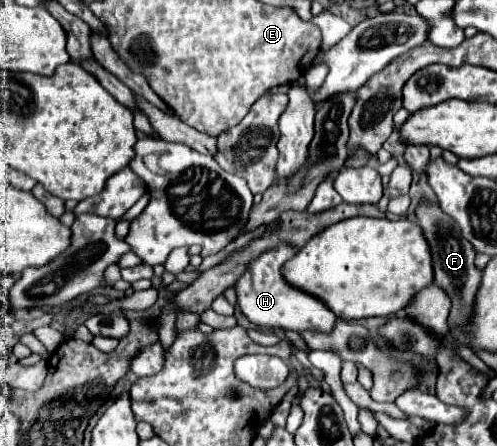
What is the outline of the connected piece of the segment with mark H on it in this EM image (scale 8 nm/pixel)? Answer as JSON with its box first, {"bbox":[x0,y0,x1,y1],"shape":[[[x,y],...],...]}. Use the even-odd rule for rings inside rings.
{"bbox":[237,245,335,331],"shape":[[[283,245],[271,249],[271,253],[263,253],[259,261],[253,263],[253,269],[249,267],[245,275],[237,281],[237,299],[243,315],[257,327],[281,327],[291,331],[305,331],[305,329],[317,329],[317,331],[331,331],[335,325],[335,315],[323,307],[319,299],[313,295],[307,295],[291,285],[285,283],[281,275],[281,267],[287,259],[291,259],[297,253],[295,247]]]}

